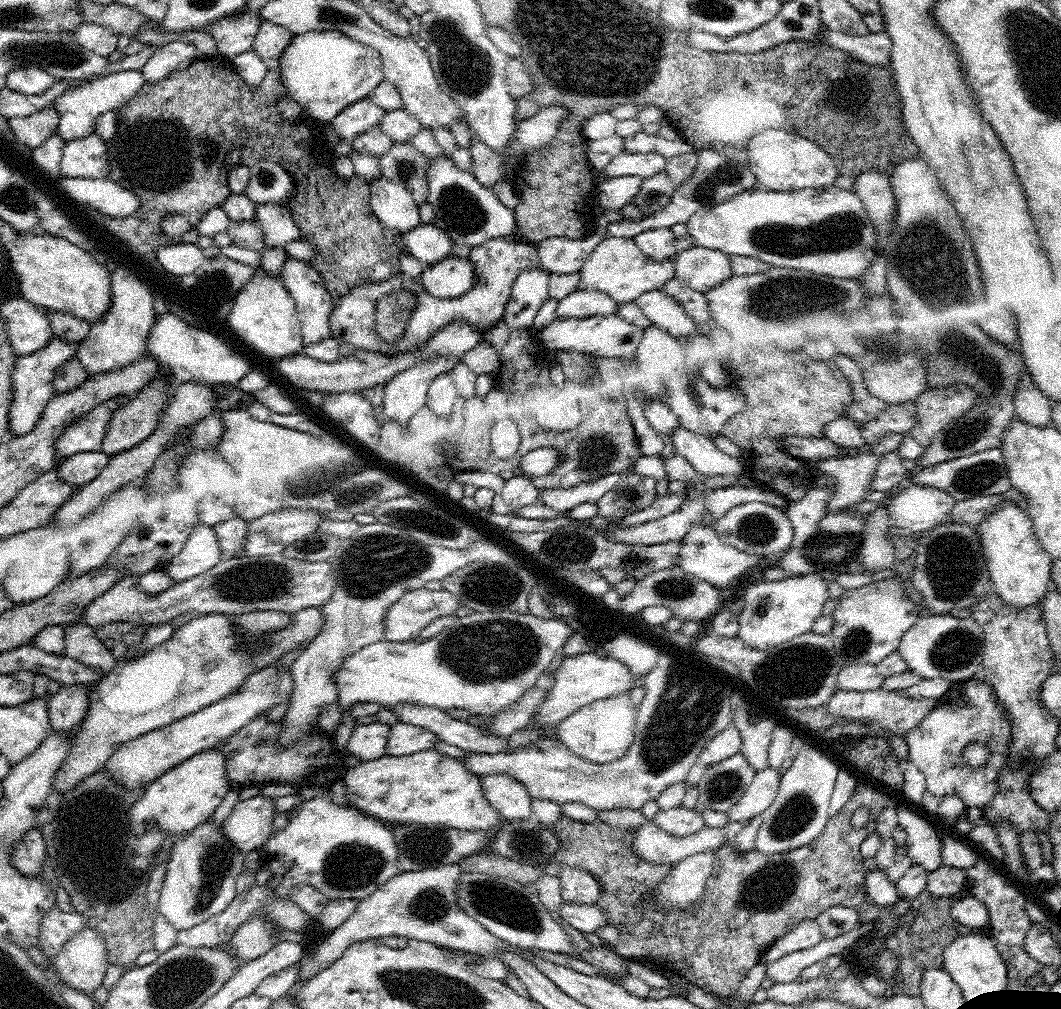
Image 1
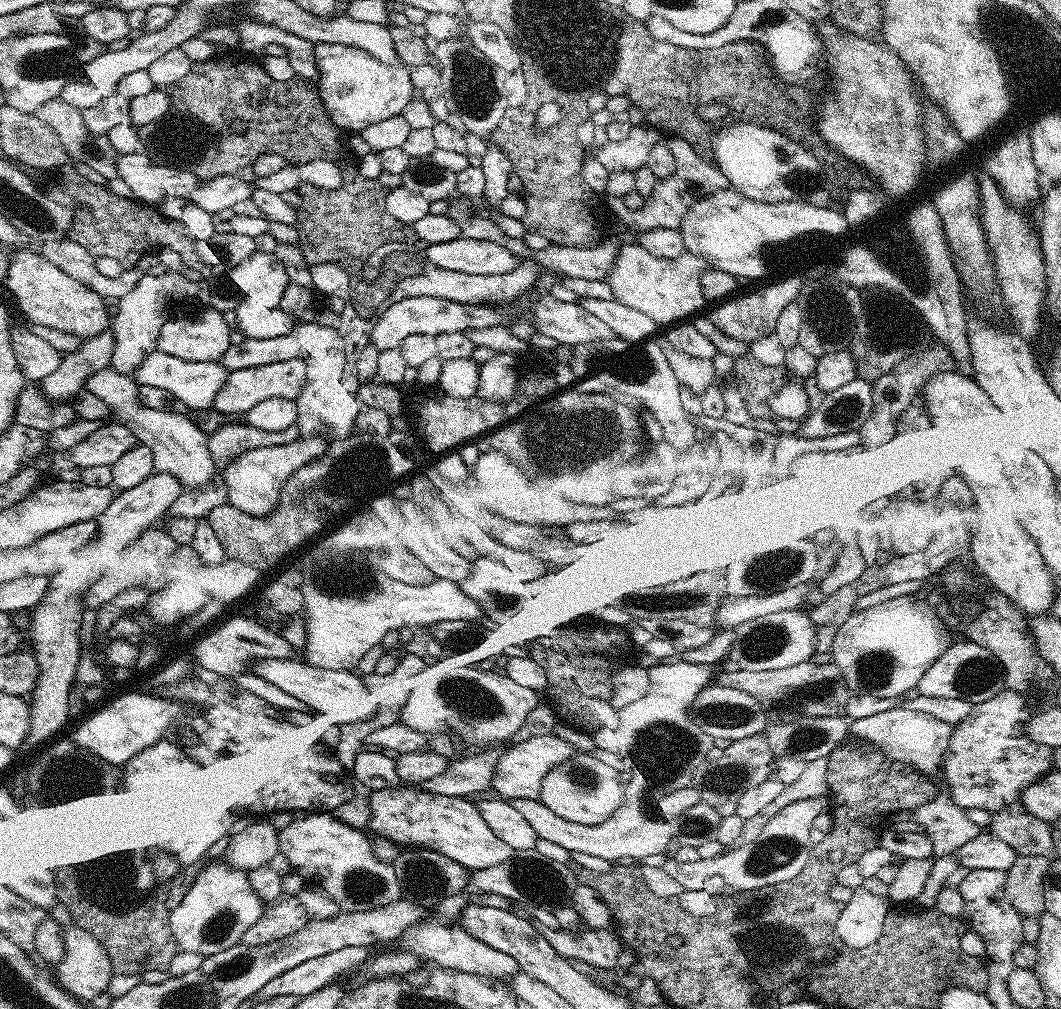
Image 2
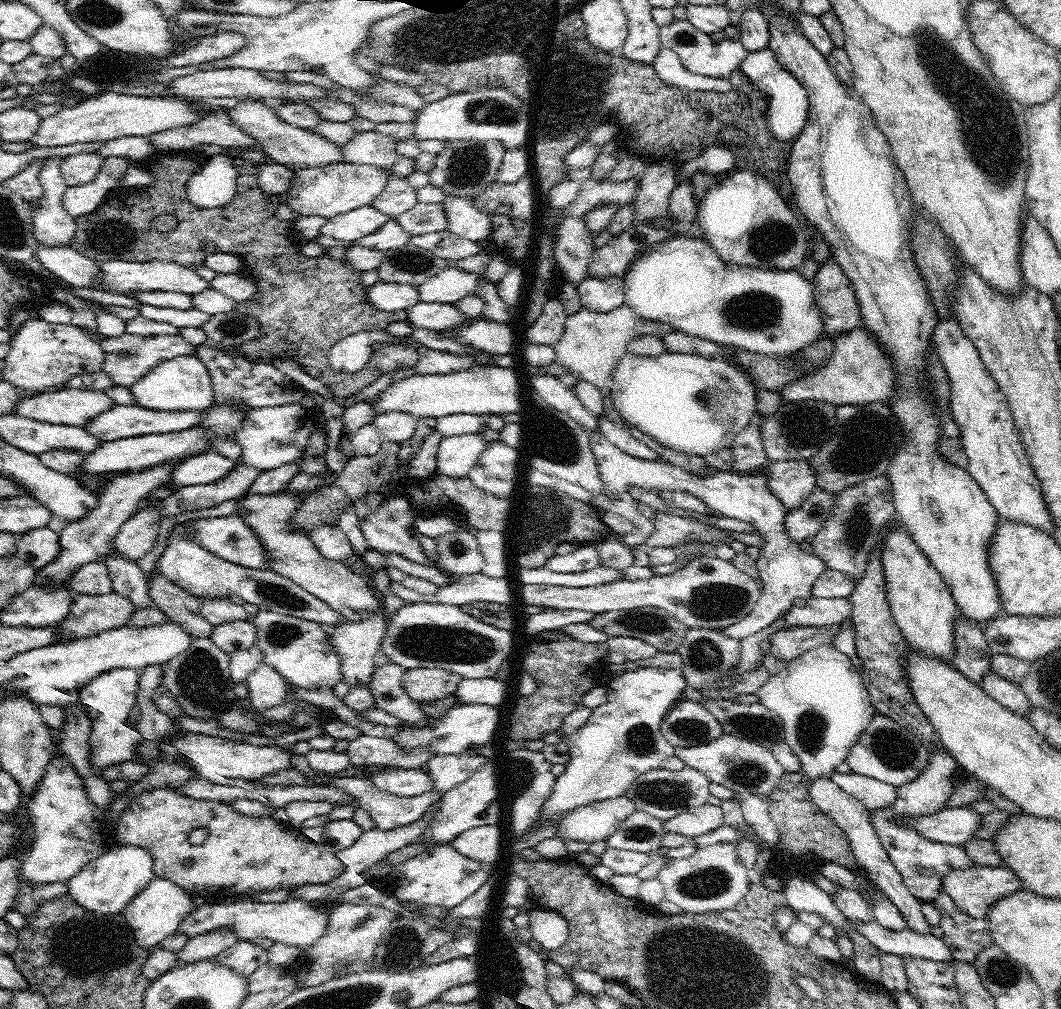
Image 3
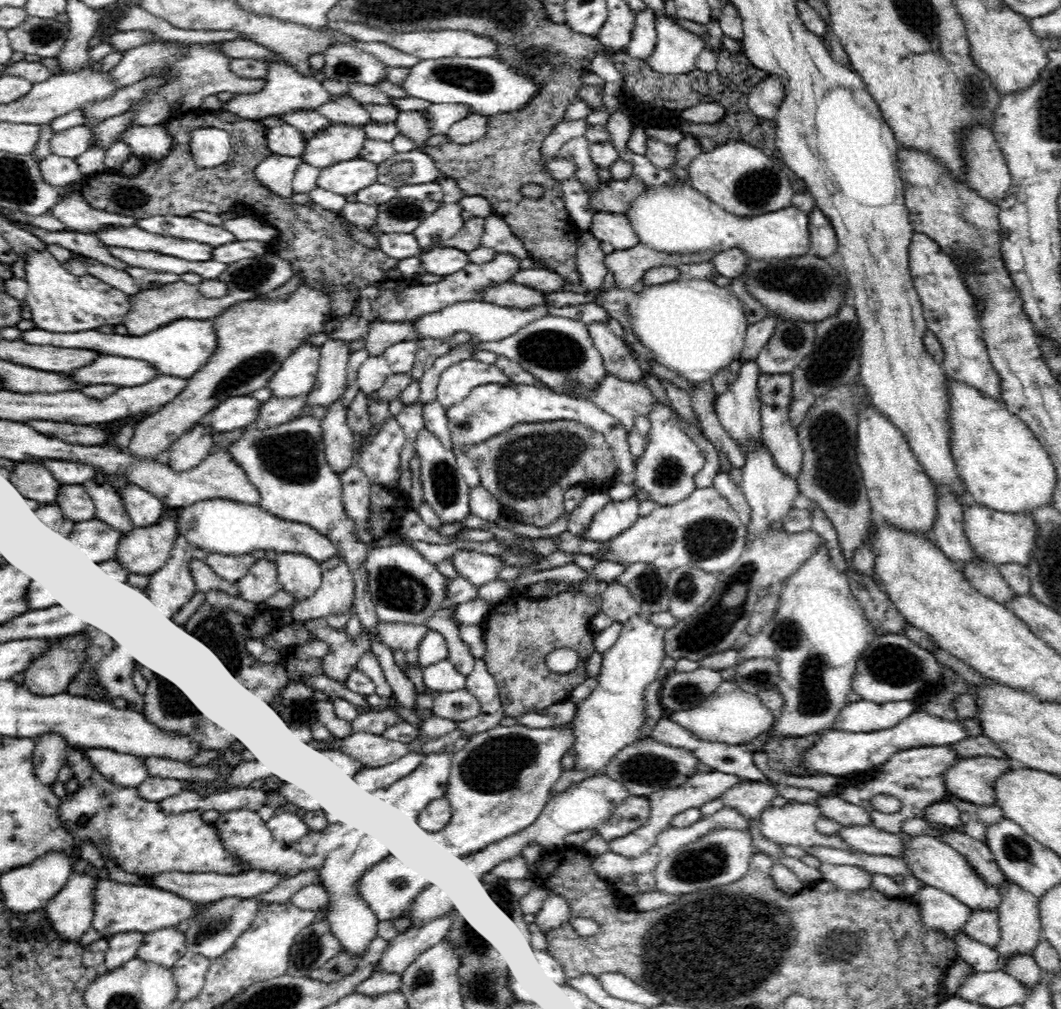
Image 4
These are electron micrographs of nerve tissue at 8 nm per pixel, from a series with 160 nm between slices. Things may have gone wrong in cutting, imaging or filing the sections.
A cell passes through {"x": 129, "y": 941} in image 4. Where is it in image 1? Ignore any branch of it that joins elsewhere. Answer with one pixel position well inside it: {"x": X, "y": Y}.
{"x": 251, "y": 822}

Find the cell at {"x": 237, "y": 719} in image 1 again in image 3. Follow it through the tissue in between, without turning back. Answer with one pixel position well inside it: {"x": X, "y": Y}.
{"x": 107, "y": 886}

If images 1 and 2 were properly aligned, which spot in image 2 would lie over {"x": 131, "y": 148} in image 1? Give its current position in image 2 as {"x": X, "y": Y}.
{"x": 150, "y": 132}

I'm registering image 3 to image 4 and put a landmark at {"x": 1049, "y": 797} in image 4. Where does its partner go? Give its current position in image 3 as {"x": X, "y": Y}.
{"x": 1032, "y": 910}

